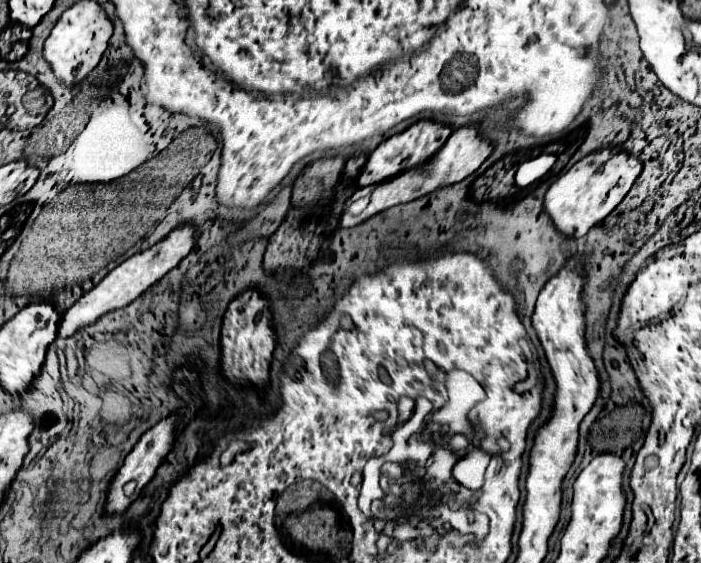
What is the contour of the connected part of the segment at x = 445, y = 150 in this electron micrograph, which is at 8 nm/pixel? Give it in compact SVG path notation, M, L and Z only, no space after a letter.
M463 126L459 130L455 130L449 140L447 140L447 146L443 146L431 160L427 166L421 166L421 168L415 168L415 170L407 170L391 180L385 180L381 184L375 184L371 188L371 202L369 206L359 214L359 216L351 216L347 212L349 204L357 198L361 198L363 194L369 194L369 190L365 188L359 188L343 206L343 212L341 212L341 218L339 218L339 228L355 228L359 224L363 224L365 220L369 220L371 216L391 208L391 206L397 206L397 204L403 204L403 202L411 202L411 200L417 200L419 196L425 196L441 186L449 186L449 184L455 184L455 182L461 182L463 178L467 178L469 174L473 174L481 164L483 160L491 154L491 146L479 138L479 132L477 132L477 126Z

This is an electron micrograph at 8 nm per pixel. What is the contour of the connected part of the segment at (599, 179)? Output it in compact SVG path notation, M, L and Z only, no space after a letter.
M601 150L579 160L569 172L557 178L545 194L543 208L551 214L557 230L569 238L583 238L593 226L603 222L609 212L625 198L635 178L641 172L641 162L625 152Z

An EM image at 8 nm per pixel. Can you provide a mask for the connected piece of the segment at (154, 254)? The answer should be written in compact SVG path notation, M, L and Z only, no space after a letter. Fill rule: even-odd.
M181 226L177 230L173 230L165 240L161 240L159 244L127 258L125 262L121 262L115 270L111 270L93 290L85 292L61 318L59 324L59 334L61 338L69 338L71 334L77 334L81 328L95 324L103 314L119 310L129 306L135 298L139 298L149 286L153 286L157 280L161 280L171 268L175 268L193 248L195 244L195 230L191 226Z

